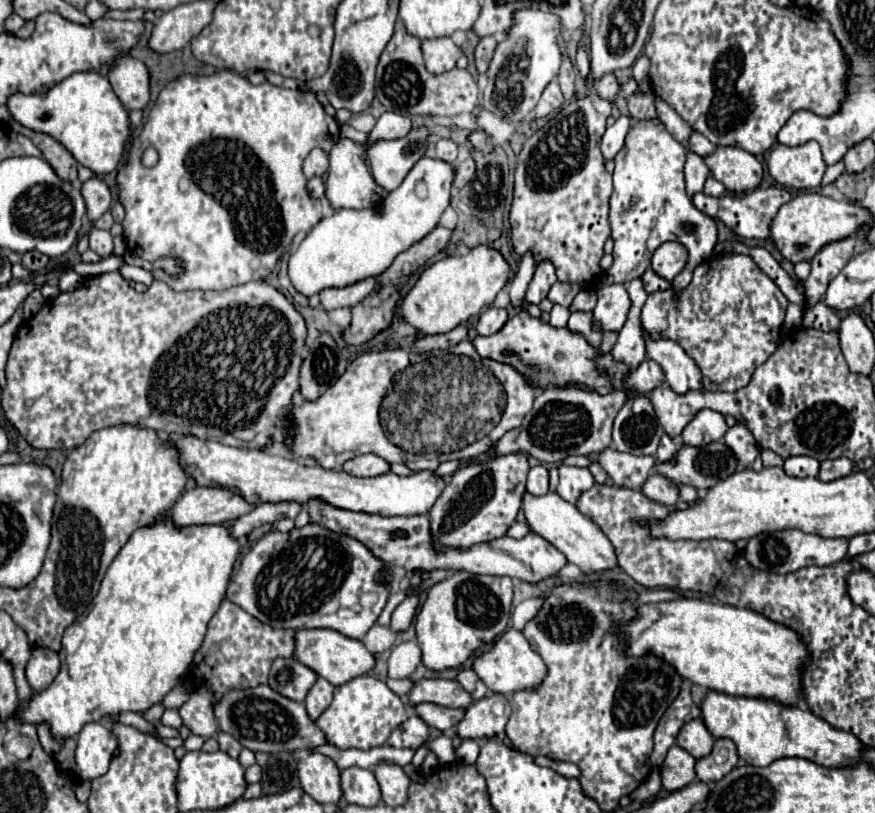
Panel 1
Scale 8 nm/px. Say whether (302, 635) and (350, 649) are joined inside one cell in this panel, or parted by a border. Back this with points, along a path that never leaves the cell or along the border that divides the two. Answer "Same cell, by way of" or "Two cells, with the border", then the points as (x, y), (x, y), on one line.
Same cell, by way of (339, 640)

